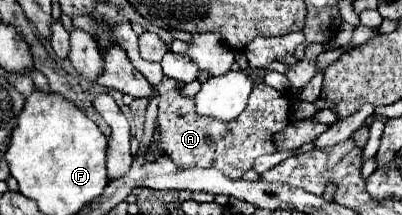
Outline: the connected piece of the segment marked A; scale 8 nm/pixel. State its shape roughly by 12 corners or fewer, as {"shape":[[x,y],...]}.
{"shape":[[257,83],[221,123],[163,93],[161,147],[178,168],[237,181],[289,123],[287,93]]}

